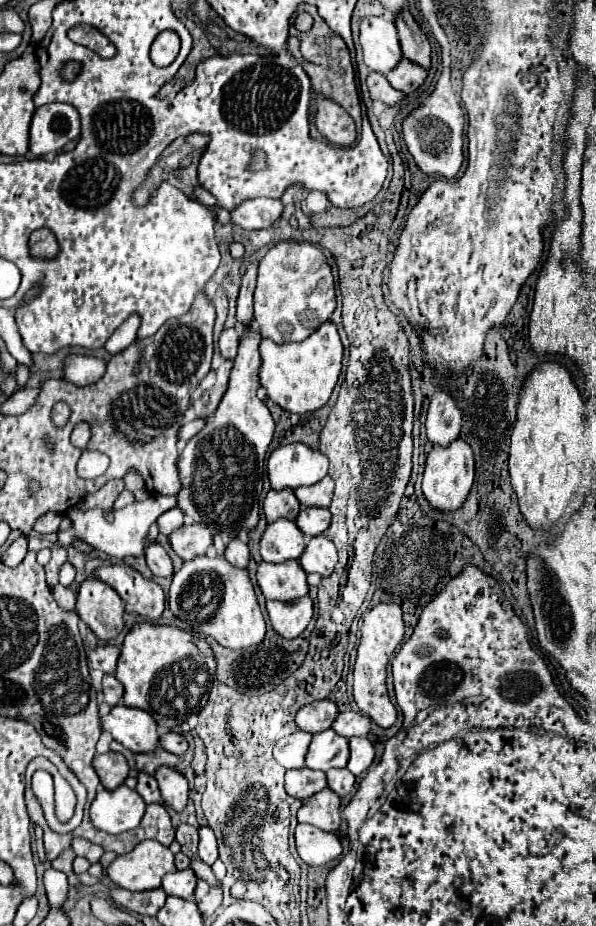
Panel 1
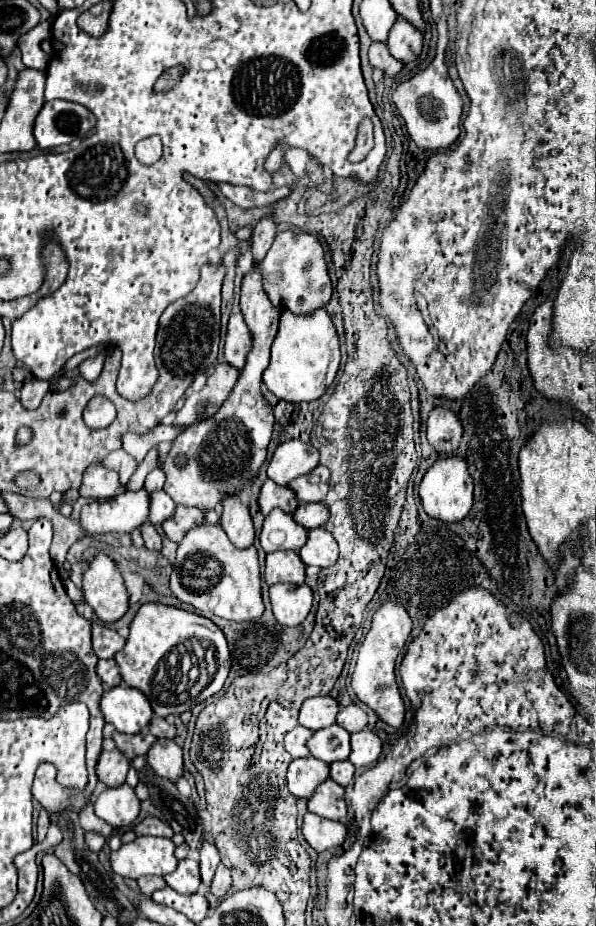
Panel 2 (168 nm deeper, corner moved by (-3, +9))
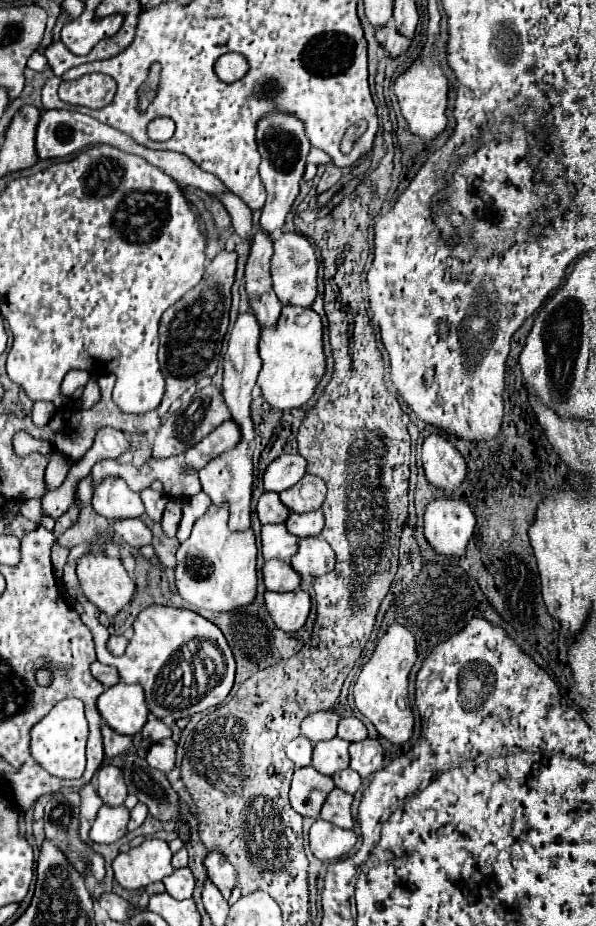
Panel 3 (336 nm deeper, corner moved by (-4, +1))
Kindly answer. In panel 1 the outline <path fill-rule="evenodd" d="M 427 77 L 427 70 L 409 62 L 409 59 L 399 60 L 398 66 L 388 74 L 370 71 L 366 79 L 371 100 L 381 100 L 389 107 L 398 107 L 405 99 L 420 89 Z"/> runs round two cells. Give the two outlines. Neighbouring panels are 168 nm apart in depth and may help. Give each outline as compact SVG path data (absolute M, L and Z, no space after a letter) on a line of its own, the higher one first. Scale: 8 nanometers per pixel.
M402 57L402 60L399 60L398 66L395 66L394 70L385 75L394 89L403 92L403 94L411 95L424 84L427 70Z
M370 71L366 79L371 100L381 100L389 107L398 107L405 99L403 92L394 89L386 79L386 75Z

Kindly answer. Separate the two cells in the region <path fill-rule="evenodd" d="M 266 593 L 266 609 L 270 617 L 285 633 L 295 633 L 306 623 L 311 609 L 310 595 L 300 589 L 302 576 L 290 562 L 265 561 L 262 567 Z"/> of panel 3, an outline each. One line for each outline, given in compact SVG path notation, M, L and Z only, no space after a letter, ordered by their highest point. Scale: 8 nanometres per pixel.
M276 559L265 561L262 574L267 591L296 591L302 580L302 576L295 572L290 562Z
M298 588L296 591L267 591L264 594L270 617L285 633L295 633L306 623L311 609L310 595Z

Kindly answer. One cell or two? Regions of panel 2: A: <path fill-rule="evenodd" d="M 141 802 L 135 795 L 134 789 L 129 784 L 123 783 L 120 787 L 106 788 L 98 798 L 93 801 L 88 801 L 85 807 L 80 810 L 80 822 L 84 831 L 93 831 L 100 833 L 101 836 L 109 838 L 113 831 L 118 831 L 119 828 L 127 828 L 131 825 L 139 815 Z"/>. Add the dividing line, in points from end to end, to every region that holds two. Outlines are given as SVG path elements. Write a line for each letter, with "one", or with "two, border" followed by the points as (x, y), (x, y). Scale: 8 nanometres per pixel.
A: two, border (94, 802), (93, 812), (95, 815), (114, 830)

